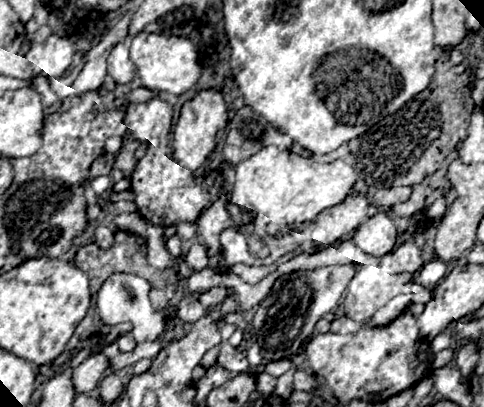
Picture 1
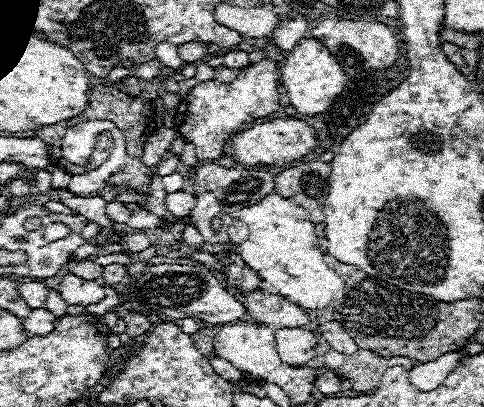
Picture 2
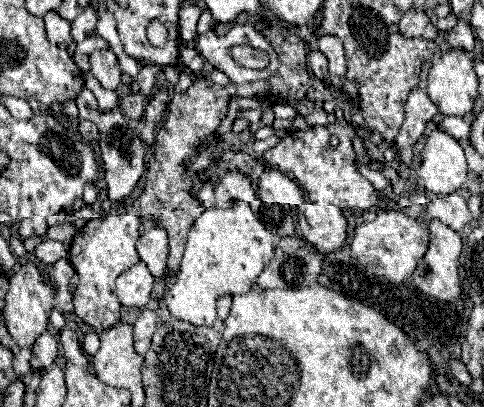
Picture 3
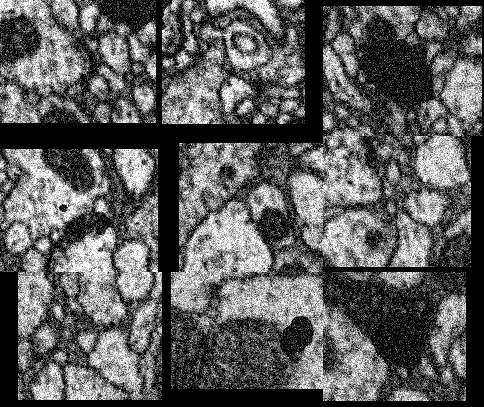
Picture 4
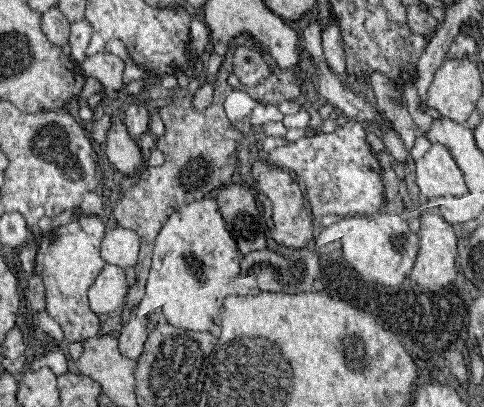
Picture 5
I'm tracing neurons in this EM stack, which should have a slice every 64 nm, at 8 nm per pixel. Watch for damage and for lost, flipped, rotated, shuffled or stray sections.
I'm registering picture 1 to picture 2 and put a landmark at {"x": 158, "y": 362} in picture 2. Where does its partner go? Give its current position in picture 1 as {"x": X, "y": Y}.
{"x": 334, "y": 372}

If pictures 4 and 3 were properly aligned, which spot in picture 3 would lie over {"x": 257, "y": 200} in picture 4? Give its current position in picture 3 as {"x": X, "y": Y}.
{"x": 223, "y": 195}

